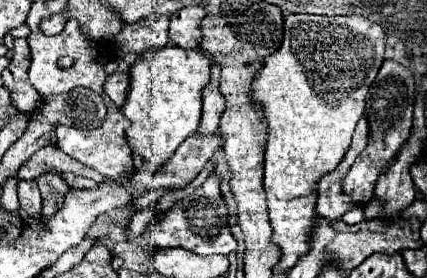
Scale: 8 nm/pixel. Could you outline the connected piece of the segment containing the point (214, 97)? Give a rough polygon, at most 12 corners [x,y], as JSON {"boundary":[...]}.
{"boundary":[[214,63],[202,91],[204,107],[198,133],[218,131],[224,99],[218,91],[220,67]]}

